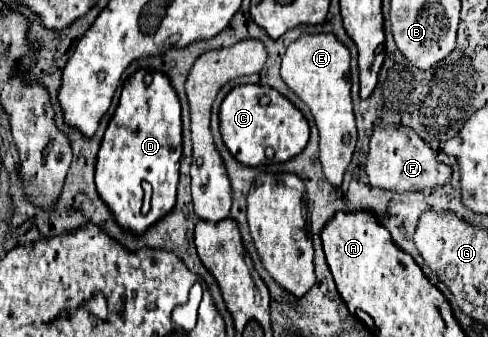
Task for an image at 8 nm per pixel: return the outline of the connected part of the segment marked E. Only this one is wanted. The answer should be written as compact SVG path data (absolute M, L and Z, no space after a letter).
M305 33L293 45L287 47L281 63L281 77L287 87L303 99L311 109L319 129L319 159L327 181L335 187L341 185L343 173L351 163L357 145L357 127L351 103L349 83L349 49L335 37L335 33Z

